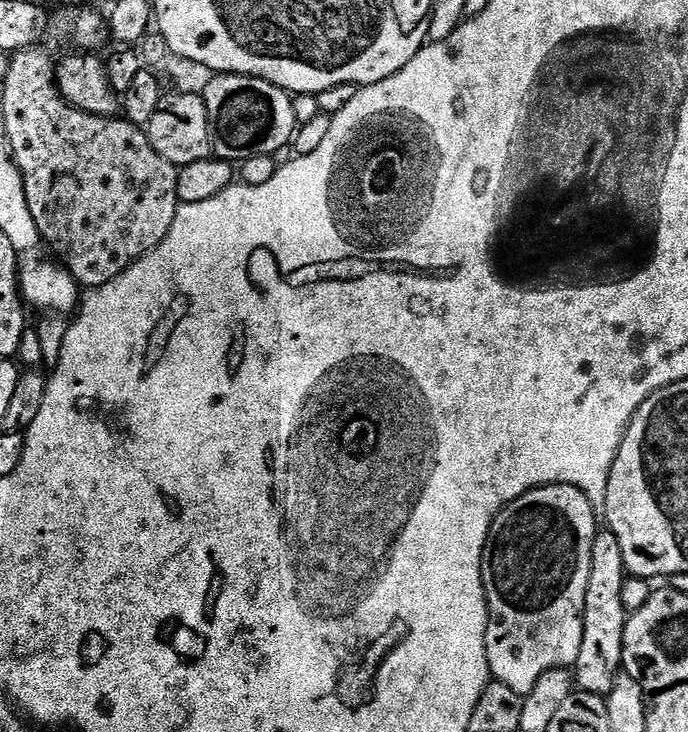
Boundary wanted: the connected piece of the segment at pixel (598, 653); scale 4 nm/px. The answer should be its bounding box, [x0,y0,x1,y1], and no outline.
[574,531,629,697]

